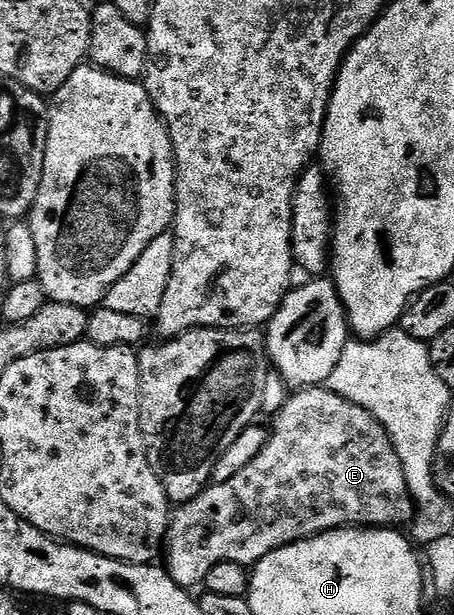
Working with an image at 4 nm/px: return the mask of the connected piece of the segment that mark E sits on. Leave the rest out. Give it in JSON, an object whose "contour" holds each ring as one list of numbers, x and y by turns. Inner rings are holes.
{"contour":[[328,386,303,387,294,390,292,394,293,396,278,409,277,416,273,419,273,431,271,427,271,434,266,438,263,449,251,461,251,465,244,467,240,473,235,473,235,477,231,477,231,481,213,483,206,487,190,503,180,504,170,514,169,531,165,534,163,544,163,566,181,587,193,589,196,583,197,586,204,584,207,573,211,573,211,569,215,569,215,565,219,565,223,561,238,563,249,569,252,568,254,563,257,563,263,557,267,557,267,553,271,553,275,549,291,545,297,539,310,539,313,535,322,535,324,531,333,531,336,527,356,527,360,525,363,527,401,529,404,528,404,523,405,526,412,524,415,518,413,498,409,496,407,477,403,473,399,453,395,453,395,445,391,441,387,429,383,429,383,425,379,425,379,421,375,417,371,417,371,413,367,413,367,409,339,397,339,393,329,390]]}

